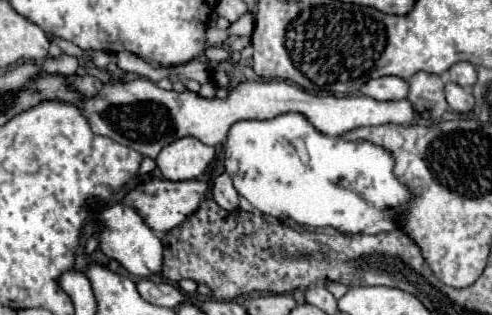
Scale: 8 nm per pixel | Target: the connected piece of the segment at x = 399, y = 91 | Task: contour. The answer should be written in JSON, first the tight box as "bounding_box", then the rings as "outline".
{"bounding_box":[360,76,408,100],"outline":[[[384,76],[366,82],[360,92],[374,100],[404,100],[408,96],[408,82],[398,76]]]}

